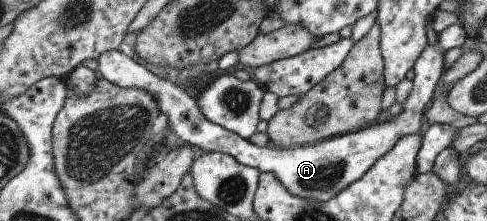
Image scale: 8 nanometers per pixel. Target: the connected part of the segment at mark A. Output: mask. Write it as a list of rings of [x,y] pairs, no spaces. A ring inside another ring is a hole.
[[[451,25],[439,33],[437,44],[429,46],[419,55],[410,74],[413,81],[413,90],[403,103],[403,109],[399,116],[378,120],[373,126],[327,138],[315,144],[307,146],[290,146],[281,148],[269,144],[266,147],[257,147],[251,141],[242,139],[239,135],[213,124],[205,118],[201,112],[195,95],[190,91],[177,87],[171,81],[159,79],[137,63],[134,58],[127,57],[118,50],[104,52],[97,57],[95,67],[104,79],[121,88],[137,87],[148,90],[160,104],[161,113],[168,118],[175,138],[181,143],[189,143],[198,146],[206,152],[220,152],[233,157],[240,165],[257,169],[259,172],[271,173],[281,184],[295,196],[319,202],[327,202],[335,197],[347,185],[358,181],[373,165],[384,157],[397,141],[405,135],[422,133],[425,128],[424,107],[432,100],[434,89],[443,73],[444,54],[448,49],[460,47],[465,41],[466,32],[461,25]]]

